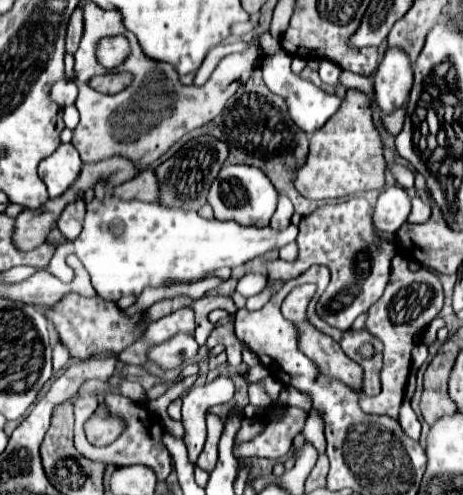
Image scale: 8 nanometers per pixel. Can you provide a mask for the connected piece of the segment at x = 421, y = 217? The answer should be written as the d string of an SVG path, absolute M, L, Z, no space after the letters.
M417 195L411 199L411 203L413 203L413 209L411 209L407 221L409 223L423 223L423 221L427 221L429 215L431 215L431 207L425 201L421 201Z

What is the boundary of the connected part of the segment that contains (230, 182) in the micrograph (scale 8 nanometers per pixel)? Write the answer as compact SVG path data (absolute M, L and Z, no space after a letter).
M223 165L215 185L211 185L209 205L213 207L215 219L219 221L239 221L241 225L267 227L277 207L277 191L269 177L261 173L261 169L247 165Z

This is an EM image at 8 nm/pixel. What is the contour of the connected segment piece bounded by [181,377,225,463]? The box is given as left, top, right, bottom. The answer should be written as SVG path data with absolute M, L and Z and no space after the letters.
M217 377L215 381L207 383L203 387L201 385L191 387L183 397L183 417L181 417L181 423L185 429L183 441L187 445L191 463L197 461L197 457L205 445L205 435L207 435L205 413L207 413L207 409L217 403L223 403L223 385L225 385L225 379Z

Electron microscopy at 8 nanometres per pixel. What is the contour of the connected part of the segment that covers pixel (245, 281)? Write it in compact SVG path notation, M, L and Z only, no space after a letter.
M247 273L245 277L239 279L237 283L237 291L243 295L243 297L251 297L251 295L257 295L265 289L267 285L267 275L259 275L259 273Z

